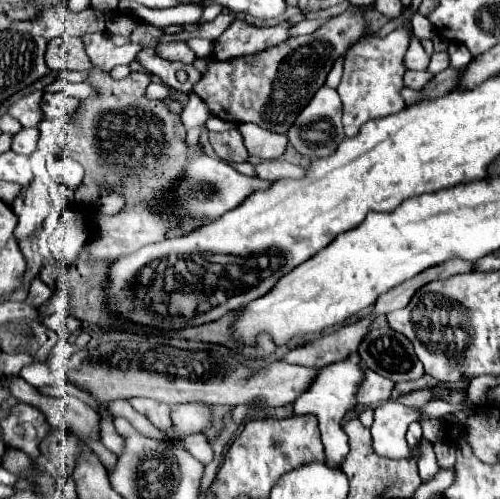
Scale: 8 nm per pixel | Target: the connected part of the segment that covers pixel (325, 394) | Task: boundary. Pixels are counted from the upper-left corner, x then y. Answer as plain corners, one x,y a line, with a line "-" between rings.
351,355
351,359
343,359
339,363
331,363
331,365
321,369
319,377
313,381
309,391
303,393
301,397
297,397
297,401
293,403
293,415
315,413
319,417
321,439
323,439
323,447
325,447
325,465
329,469
335,469
335,471
341,471
341,465
347,457
349,441
347,441
347,435
343,433
341,421
345,419
345,413
349,411
349,407
357,405
355,389
357,389
359,381
363,379
361,369
363,369
363,365
361,365
361,359
357,355

